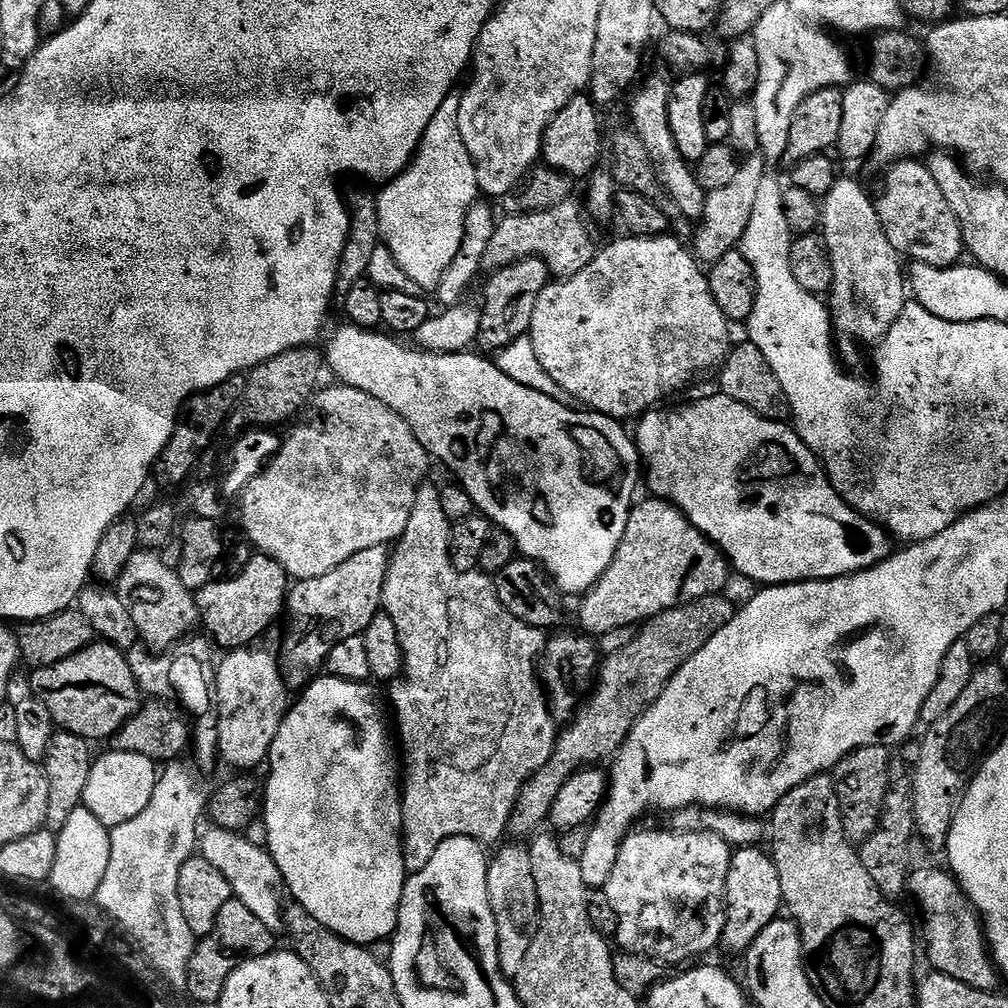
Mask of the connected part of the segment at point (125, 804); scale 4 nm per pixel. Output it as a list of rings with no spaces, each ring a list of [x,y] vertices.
[[[108,750],[105,756],[95,757],[90,770],[90,782],[86,782],[86,794],[83,807],[105,824],[109,830],[122,826],[122,822],[130,822],[130,818],[138,818],[142,810],[150,802],[150,794],[154,794],[154,786],[158,775],[157,761],[133,752],[117,752]]]

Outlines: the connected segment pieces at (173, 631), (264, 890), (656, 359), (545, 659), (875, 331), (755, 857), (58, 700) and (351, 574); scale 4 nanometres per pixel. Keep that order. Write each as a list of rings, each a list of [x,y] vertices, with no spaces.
[[[137,550],[116,581],[114,590],[122,598],[126,610],[130,610],[131,627],[140,631],[141,638],[145,640],[143,643],[149,649],[171,649],[180,642],[175,640],[182,639],[195,624],[201,623],[200,607],[196,604],[195,595],[189,588],[182,586],[179,571],[162,562],[159,551]]]
[[[208,826],[199,833],[198,852],[206,862],[210,862],[210,866],[214,866],[214,870],[218,870],[218,874],[222,874],[222,878],[226,878],[226,882],[230,882],[233,897],[248,907],[273,934],[285,927],[286,908],[280,905],[284,880],[267,847],[248,840],[244,834]]]
[[[657,234],[655,236],[629,235],[628,240],[616,240],[597,251],[596,257],[578,274],[574,274],[568,280],[556,280],[550,290],[546,290],[538,298],[538,306],[534,306],[534,318],[532,319],[532,331],[530,339],[534,346],[534,352],[538,354],[538,360],[542,362],[542,368],[566,394],[570,394],[585,409],[600,412],[621,422],[635,421],[646,412],[653,411],[659,400],[680,392],[695,376],[703,372],[719,369],[728,358],[730,343],[728,344],[728,328],[730,322],[722,314],[718,302],[714,302],[714,294],[708,285],[708,278],[701,261],[697,260],[691,251],[683,248],[681,241],[672,234]]]
[[[579,631],[559,632],[555,633],[557,636],[553,640],[551,637],[545,643],[544,654],[538,665],[538,675],[548,698],[548,711],[551,712],[552,719],[568,722],[576,715],[578,702],[585,699],[590,682],[595,681],[602,663],[602,653],[597,641],[587,634],[581,634]]]
[[[837,179],[836,185],[823,197],[822,235],[834,266],[834,282],[832,291],[827,293],[826,303],[835,335],[844,340],[883,340],[884,335],[904,313],[904,305],[910,300],[910,288],[906,283],[906,268],[900,265],[902,257],[894,250],[894,246],[890,246],[890,238],[886,238],[882,230],[873,197],[864,193],[864,188],[858,181]]]
[[[737,847],[733,851],[730,870],[726,874],[724,905],[726,905],[726,926],[720,935],[719,947],[725,948],[728,952],[747,953],[749,946],[758,938],[758,934],[762,934],[762,930],[766,930],[766,926],[770,926],[770,922],[777,920],[784,908],[782,882],[778,882],[776,864],[763,847]]]
[[[93,642],[78,654],[54,666],[35,669],[30,679],[36,697],[46,706],[46,710],[50,710],[53,725],[59,726],[65,732],[78,734],[89,742],[104,739],[107,741],[115,736],[120,727],[142,706],[142,693],[132,673],[132,665],[129,664],[127,655],[123,651],[120,653],[112,644]]]
[[[373,546],[370,550],[362,550],[362,554],[354,554],[354,558],[342,562],[342,566],[334,566],[334,570],[322,574],[322,578],[297,580],[291,585],[286,612],[292,615],[292,625],[284,645],[278,648],[280,671],[289,689],[307,688],[327,665],[330,650],[334,650],[338,642],[359,636],[370,626],[384,603],[389,555],[387,547]]]

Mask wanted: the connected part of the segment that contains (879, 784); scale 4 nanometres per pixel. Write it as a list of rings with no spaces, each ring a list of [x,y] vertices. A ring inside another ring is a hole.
[[[881,744],[866,746],[844,756],[834,769],[840,821],[848,839],[857,846],[875,834],[879,826],[883,799],[888,790],[888,772],[894,768],[893,757],[891,760],[888,756],[891,756],[889,749]]]

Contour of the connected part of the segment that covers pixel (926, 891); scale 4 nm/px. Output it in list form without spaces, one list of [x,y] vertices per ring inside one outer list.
[[[917,867],[908,877],[906,892],[909,897],[912,895],[916,899],[916,904],[920,907],[920,916],[924,919],[922,948],[923,951],[924,948],[928,951],[931,967],[950,978],[958,978],[958,982],[966,982],[966,986],[974,986],[974,990],[996,992],[1002,983],[1002,977],[988,947],[980,913],[976,911],[968,895],[960,889],[955,876],[943,876],[932,868]]]

